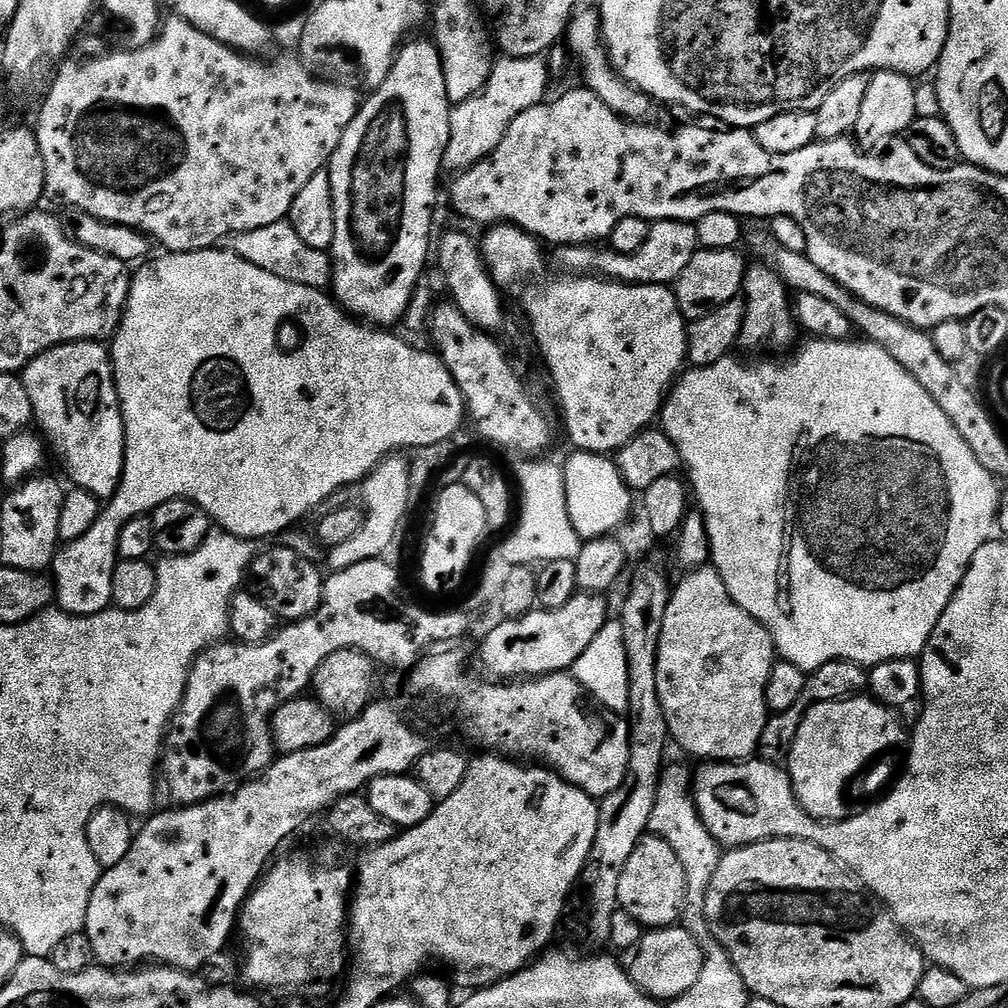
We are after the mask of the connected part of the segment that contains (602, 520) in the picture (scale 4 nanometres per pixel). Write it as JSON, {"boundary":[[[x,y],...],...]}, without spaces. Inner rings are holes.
{"boundary":[[[579,450],[573,451],[571,454],[573,456],[568,461],[563,461],[562,467],[566,486],[566,506],[570,514],[570,522],[574,522],[574,530],[584,542],[619,533],[619,528],[627,522],[628,515],[632,512],[633,489],[629,488],[628,483],[622,478],[619,468],[607,455]]]}

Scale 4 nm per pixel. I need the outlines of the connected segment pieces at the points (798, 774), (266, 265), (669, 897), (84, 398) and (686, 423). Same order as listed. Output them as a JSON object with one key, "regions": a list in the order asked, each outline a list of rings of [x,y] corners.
{"regions":[[[[871,695],[850,696],[846,700],[827,700],[814,704],[798,726],[796,741],[786,761],[788,777],[796,792],[796,801],[816,820],[845,819],[844,791],[856,775],[872,764],[874,754],[902,738],[899,725]]],[[[287,219],[274,222],[274,226],[262,226],[262,230],[234,232],[227,237],[226,248],[238,258],[258,266],[258,270],[278,274],[278,278],[286,278],[286,282],[294,282],[298,286],[324,290],[332,283],[331,255],[322,250],[314,250],[314,246],[304,241]]],[[[654,835],[643,836],[626,861],[622,878],[618,882],[618,907],[626,910],[630,918],[638,918],[645,929],[666,928],[681,919],[686,894],[686,874],[678,854],[670,850],[670,842]]],[[[79,340],[78,342],[70,342],[69,344],[59,344],[56,348],[51,348],[42,354],[38,354],[38,358],[34,358],[27,364],[23,370],[22,379],[26,386],[26,394],[30,394],[30,406],[32,407],[32,415],[35,423],[37,425],[40,423],[41,429],[39,428],[39,431],[42,433],[43,439],[51,447],[52,444],[56,447],[58,455],[64,456],[64,468],[68,471],[69,478],[72,479],[71,483],[75,487],[94,494],[102,502],[111,500],[112,495],[118,490],[120,479],[122,478],[122,470],[124,469],[124,419],[122,418],[122,410],[120,409],[120,399],[116,393],[116,380],[112,377],[112,358],[109,349],[103,343],[95,340]]],[[[812,338],[807,341],[809,344],[802,345],[803,343],[801,343],[799,345],[799,348],[801,347],[800,353],[790,357],[788,361],[764,360],[761,364],[743,364],[742,361],[735,360],[735,355],[729,354],[705,368],[689,367],[672,385],[672,391],[665,396],[664,406],[660,409],[658,417],[659,427],[680,451],[681,465],[685,469],[688,467],[686,480],[694,493],[695,503],[696,500],[700,503],[700,512],[704,515],[701,516],[702,523],[708,527],[708,537],[712,547],[710,560],[720,572],[722,582],[726,582],[726,590],[730,590],[730,598],[734,598],[734,602],[738,602],[738,606],[742,606],[742,610],[746,610],[746,614],[753,616],[772,635],[772,643],[776,646],[779,659],[790,661],[806,674],[814,673],[822,666],[826,666],[826,662],[834,662],[835,660],[849,660],[855,664],[871,666],[891,660],[910,660],[919,657],[923,653],[924,647],[930,642],[930,634],[934,634],[934,626],[938,626],[938,618],[942,618],[946,606],[950,606],[974,554],[978,554],[982,545],[993,539],[994,529],[997,527],[996,515],[1000,509],[1002,488],[1001,485],[996,485],[999,484],[997,477],[990,475],[986,466],[982,466],[982,462],[978,462],[974,450],[970,450],[970,446],[966,446],[966,438],[962,438],[962,434],[958,434],[958,430],[954,430],[954,422],[950,422],[950,418],[946,418],[946,414],[942,414],[938,402],[934,402],[934,398],[930,398],[930,394],[926,394],[926,390],[922,390],[922,386],[918,386],[918,382],[914,382],[914,378],[910,378],[910,374],[906,374],[906,370],[902,370],[902,366],[898,366],[898,362],[894,362],[894,358],[890,358],[890,354],[886,354],[884,348],[879,348],[877,344],[871,342],[857,340],[856,338],[847,340]]]]}

